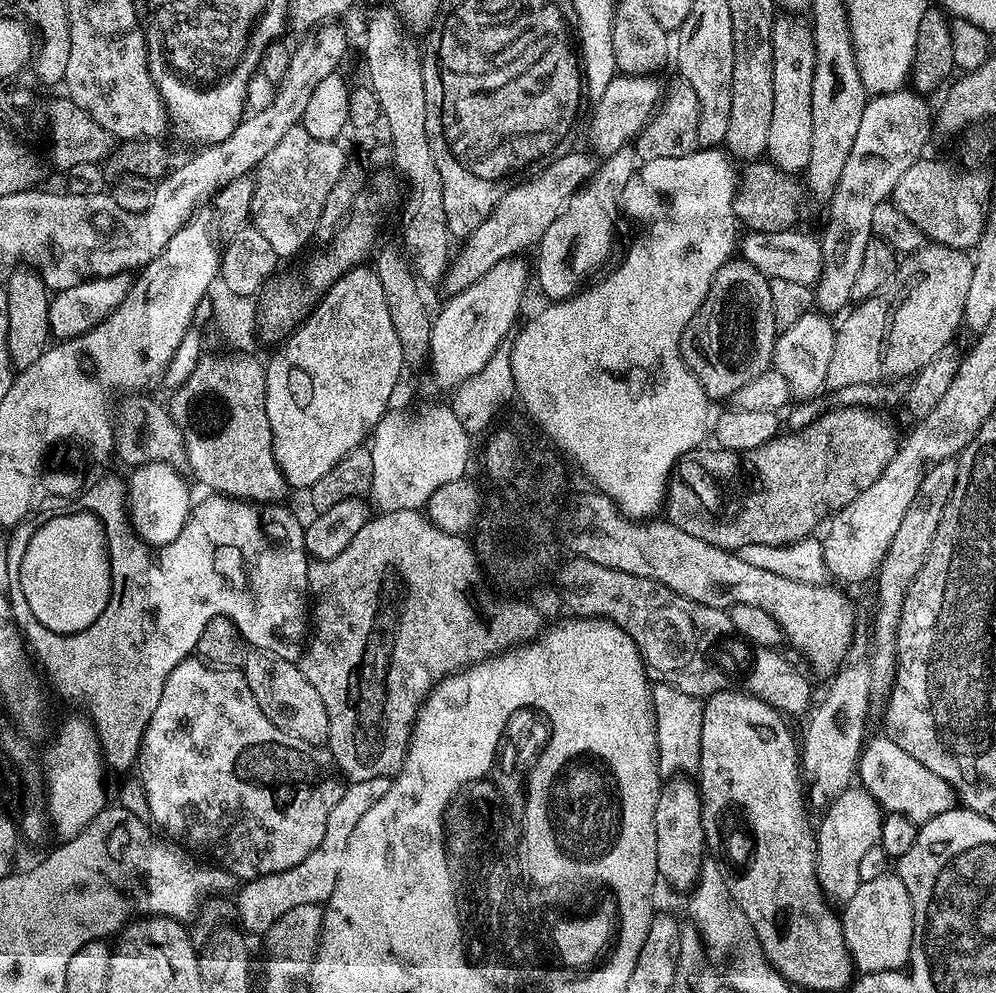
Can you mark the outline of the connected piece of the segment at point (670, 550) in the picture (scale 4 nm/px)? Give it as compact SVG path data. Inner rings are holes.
M584 496L584 499L574 502L564 515L564 539L571 548L576 549L577 555L581 558L588 558L590 562L599 560L601 564L610 564L610 570L622 570L626 574L650 578L699 604L725 610L738 603L760 607L774 618L774 622L783 632L783 639L788 644L792 643L812 663L814 671L833 674L841 671L840 663L843 662L844 655L852 644L852 631L856 628L856 608L846 593L839 592L836 588L824 588L823 583L807 584L804 581L791 581L790 578L774 574L773 571L750 566L735 551L710 546L710 542L702 542L702 538L686 534L686 530L671 522L652 523L656 522L640 522L635 527L628 527L628 524L624 524L624 521L616 516L616 512L612 511L612 506L607 500Z

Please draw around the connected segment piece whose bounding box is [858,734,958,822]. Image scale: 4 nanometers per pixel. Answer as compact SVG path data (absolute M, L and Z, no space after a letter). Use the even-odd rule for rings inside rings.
M882 734L878 740L872 739L865 745L858 765L858 780L866 791L882 805L885 813L897 812L917 822L938 818L946 810L957 807L958 797L952 787L934 770L926 770L922 762L910 758L898 742Z

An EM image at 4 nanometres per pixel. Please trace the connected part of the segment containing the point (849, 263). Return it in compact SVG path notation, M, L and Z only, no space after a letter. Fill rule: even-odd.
M901 90L871 97L862 110L862 122L850 158L826 206L828 225L820 240L820 279L814 285L814 304L821 313L843 313L853 303L854 278L858 278L866 246L874 239L871 226L874 208L891 197L898 178L925 155L924 147L934 136L934 112L924 100L927 99L914 90Z

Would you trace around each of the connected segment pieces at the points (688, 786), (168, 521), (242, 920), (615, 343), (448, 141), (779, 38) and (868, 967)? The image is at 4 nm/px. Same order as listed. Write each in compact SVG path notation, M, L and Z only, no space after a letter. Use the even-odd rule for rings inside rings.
M672 774L660 785L658 806L654 810L656 827L656 871L659 879L672 888L687 893L697 885L700 868L706 859L706 841L702 826L700 786L684 774Z
M150 462L131 469L132 477L127 477L128 506L132 529L137 532L141 540L149 546L159 546L174 542L178 534L182 534L182 526L186 518L192 513L194 497L183 480L181 469L166 462Z
M386 776L349 783L338 802L334 802L330 818L326 818L326 834L322 834L322 842L318 842L318 846L310 854L306 854L306 858L302 858L298 866L241 883L240 893L234 896L239 927L248 934L266 934L270 926L274 926L278 918L282 918L282 914L290 914L290 910L297 906L327 904L342 868L342 858L346 856L350 834L354 834L354 826L358 826L362 814L366 814L366 810L370 810L370 806L374 806L374 802L378 802L378 798L382 798L382 794L386 794L391 785L391 779Z
M715 148L697 150L690 156L682 158L654 158L651 162L644 162L637 167L636 172L626 182L626 190L620 195L621 209L632 220L637 220L644 227L644 233L633 242L628 250L628 257L621 262L620 268L616 268L605 280L597 282L593 288L585 287L577 291L576 295L569 296L567 300L558 300L549 303L549 308L544 308L533 320L528 320L511 337L510 345L510 368L513 370L513 382L516 385L515 395L528 400L528 408L531 415L539 416L539 421L544 424L544 429L552 432L555 440L560 440L564 448L576 461L584 464L587 472L610 494L614 493L625 504L626 514L634 515L636 519L643 521L652 518L656 511L663 509L666 504L666 493L670 483L670 477L683 456L689 452L697 451L705 443L704 435L710 432L710 416L708 420L708 404L710 398L702 390L698 378L686 366L686 362L680 357L680 339L686 330L686 326L694 318L694 314L702 306L706 294L712 285L714 274L724 263L733 259L738 248L738 232L732 229L734 225L734 213L732 211L732 198L734 195L734 172L732 176L733 161L723 151Z
M436 104L436 108L432 108L432 116L426 116L426 138L430 142L434 166L438 166L438 178L442 178L442 206L448 204L448 200L464 200L464 208L476 208L476 216L464 216L464 220L468 220L468 228L472 231L482 226L486 219L484 212L489 215L490 210L494 210L494 206L502 202L502 198L515 184L523 184L559 158L554 153L556 144L548 148L548 128L540 128L540 132L528 132L528 136L504 136L504 140L500 140L500 144L504 144L504 152L512 152L512 148L508 148L512 140L516 140L516 148L520 148L520 144L528 144L528 148L524 148L524 164L516 164L516 168L508 164L508 168L504 168L500 176L480 176L480 172L476 172L476 168L468 168L468 164L464 164L459 153L452 148L452 137L448 136L448 112L444 112L444 104ZM536 136L540 136L540 140L536 140ZM436 140L442 140L442 148L444 152L448 152L448 156L433 156L436 152Z
M781 15L774 22L772 31L772 69L774 70L774 114L770 118L770 138L768 139L767 159L777 168L789 174L803 173L810 162L810 138L814 134L810 115L810 94L814 90L814 66L816 51L811 27L798 21L793 15Z
M898 874L861 880L858 890L854 890L854 898L847 900L843 908L840 925L857 973L892 974L907 965L912 954L914 910L912 896Z

